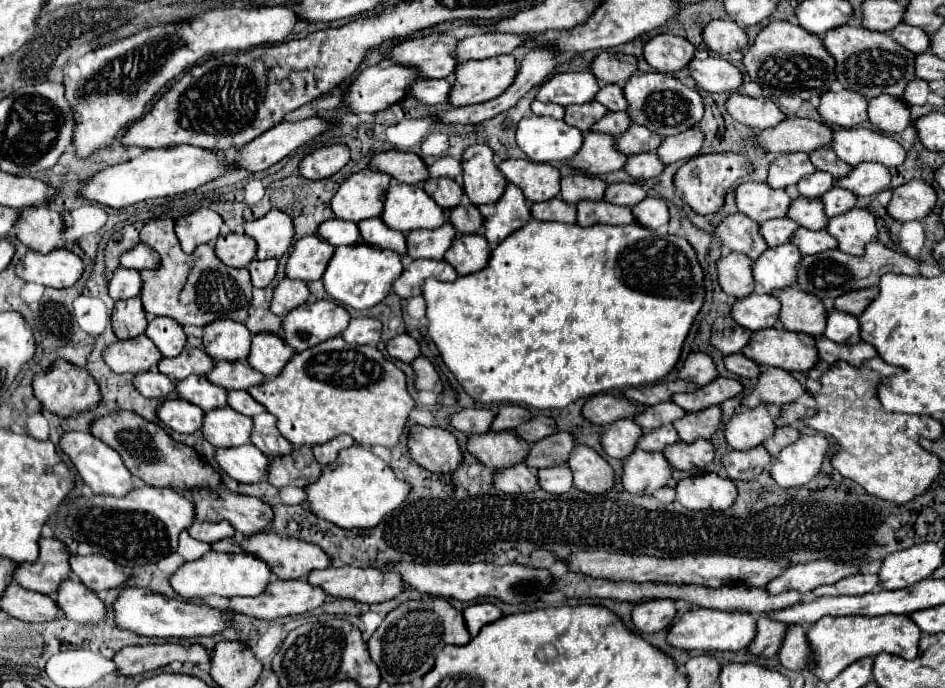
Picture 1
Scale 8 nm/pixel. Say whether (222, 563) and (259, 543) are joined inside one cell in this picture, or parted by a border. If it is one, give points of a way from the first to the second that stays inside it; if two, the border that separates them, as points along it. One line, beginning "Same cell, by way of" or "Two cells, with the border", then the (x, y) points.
Two cells, with the border (211, 549), (215, 550), (216, 552), (253, 554), (254, 556), (260, 558), (260, 560), (263, 560), (271, 568), (272, 578)

